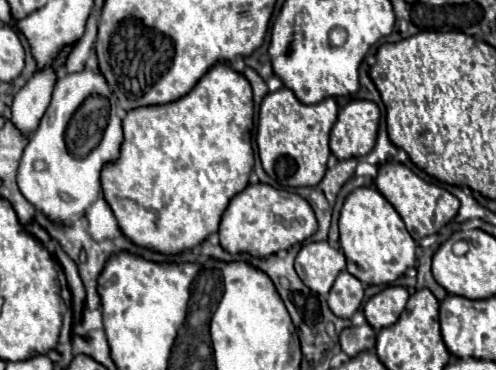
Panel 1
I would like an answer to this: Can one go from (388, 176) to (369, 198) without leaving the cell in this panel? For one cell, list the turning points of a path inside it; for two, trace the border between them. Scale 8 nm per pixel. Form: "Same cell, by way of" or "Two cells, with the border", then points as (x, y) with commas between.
Two cells, with the border (373, 185), (394, 206), (396, 212), (402, 217), (408, 232), (417, 241)

